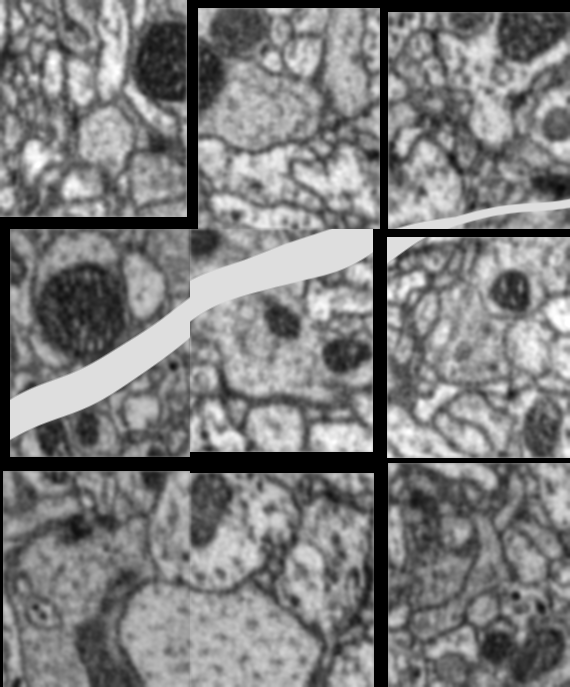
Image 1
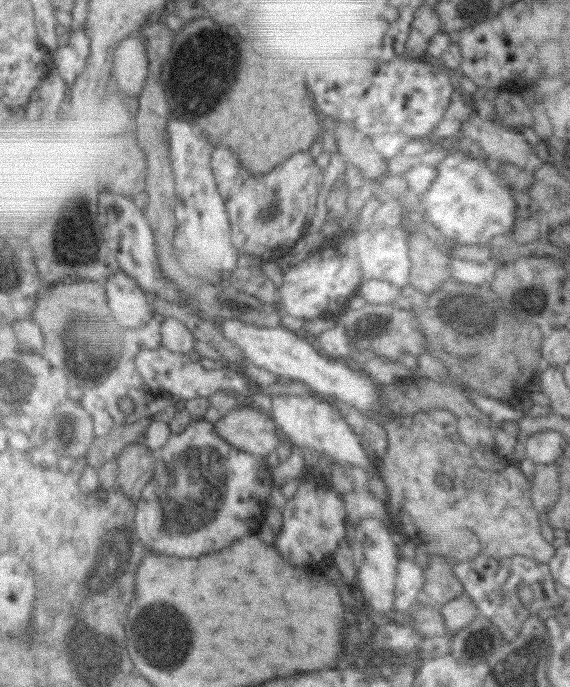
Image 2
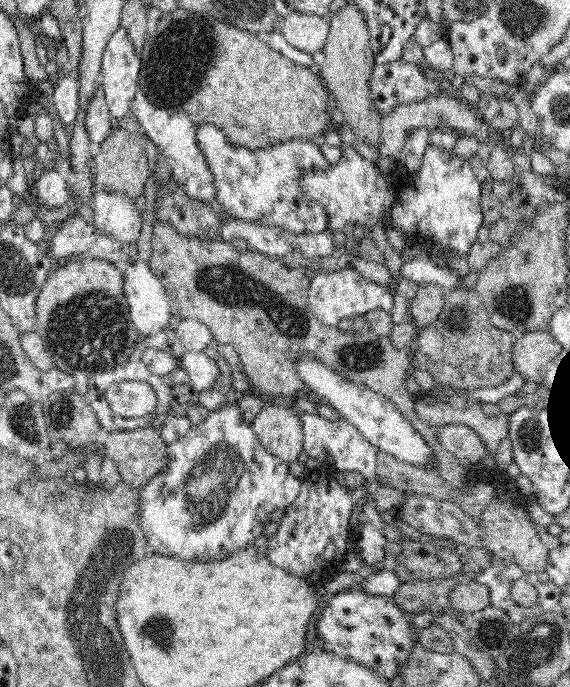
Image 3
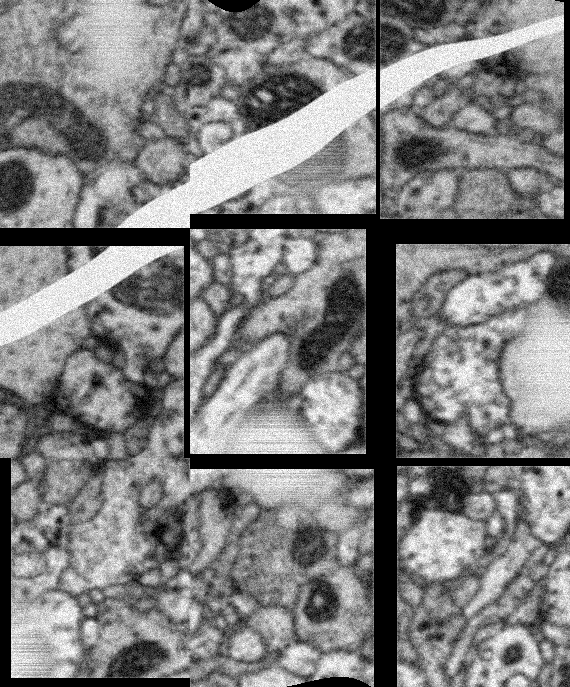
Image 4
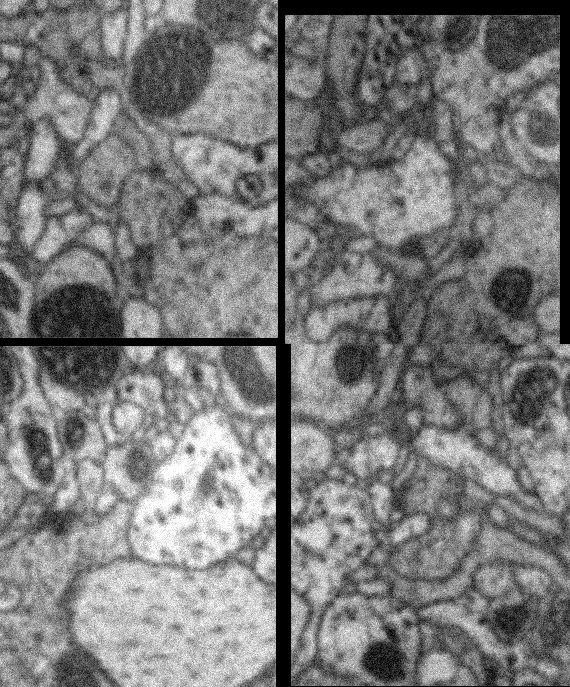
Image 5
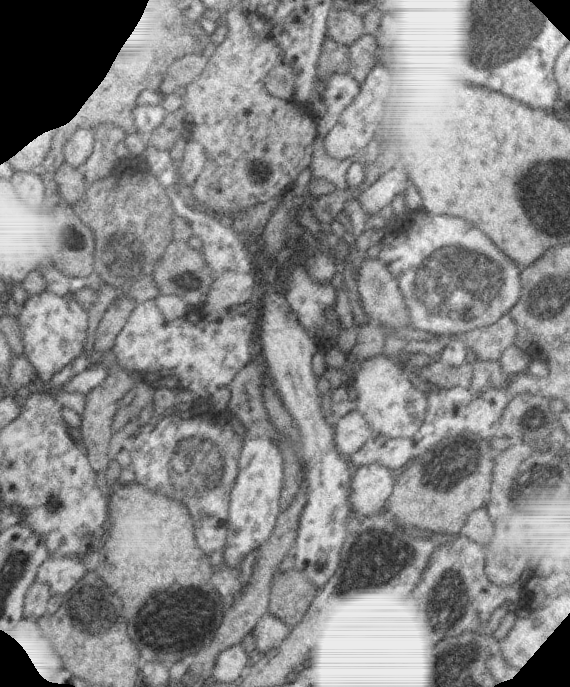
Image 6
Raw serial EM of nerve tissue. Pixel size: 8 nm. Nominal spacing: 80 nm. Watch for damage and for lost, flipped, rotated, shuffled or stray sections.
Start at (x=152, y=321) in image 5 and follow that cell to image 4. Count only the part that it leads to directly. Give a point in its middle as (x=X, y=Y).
(x=343, y=201)

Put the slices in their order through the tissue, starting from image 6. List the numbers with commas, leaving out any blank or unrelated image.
6, 2, 4, 3, 1, 5

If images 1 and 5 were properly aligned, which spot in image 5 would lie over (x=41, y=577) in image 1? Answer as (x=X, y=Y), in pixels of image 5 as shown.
(x=8, y=562)

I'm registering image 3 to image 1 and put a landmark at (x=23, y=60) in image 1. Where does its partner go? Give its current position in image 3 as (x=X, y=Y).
(x=35, y=105)

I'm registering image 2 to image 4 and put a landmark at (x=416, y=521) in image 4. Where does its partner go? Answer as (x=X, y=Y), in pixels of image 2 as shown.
(x=428, y=225)

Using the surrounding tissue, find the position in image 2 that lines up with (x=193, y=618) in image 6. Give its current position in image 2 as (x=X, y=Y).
(x=194, y=80)

